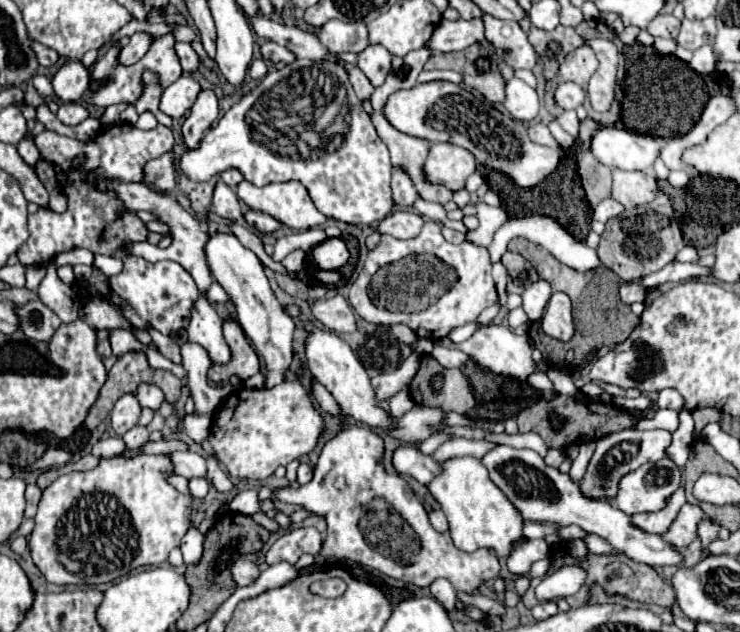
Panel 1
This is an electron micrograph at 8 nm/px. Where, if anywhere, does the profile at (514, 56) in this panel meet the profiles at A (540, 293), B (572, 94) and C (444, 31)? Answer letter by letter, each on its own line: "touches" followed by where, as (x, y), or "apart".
A: apart
B: apart
C: touches (484, 29)

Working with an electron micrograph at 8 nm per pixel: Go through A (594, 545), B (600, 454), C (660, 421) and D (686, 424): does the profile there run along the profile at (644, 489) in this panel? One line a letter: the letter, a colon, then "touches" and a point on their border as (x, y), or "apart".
A: apart
B: touches (634, 470)
C: apart
D: touches (674, 462)

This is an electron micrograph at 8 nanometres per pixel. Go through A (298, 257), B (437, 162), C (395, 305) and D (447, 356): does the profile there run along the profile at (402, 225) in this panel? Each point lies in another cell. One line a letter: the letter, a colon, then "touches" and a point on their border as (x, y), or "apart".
A: apart
B: apart
C: touches (405, 239)
D: apart

